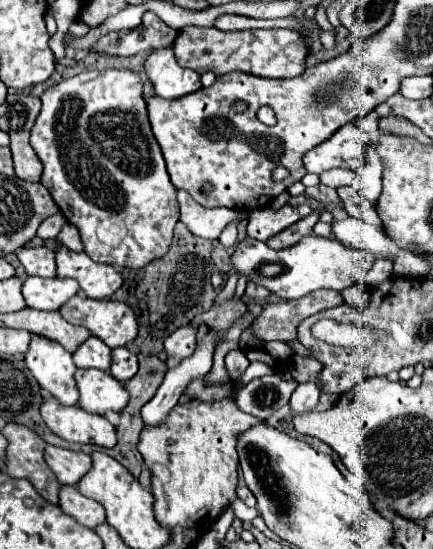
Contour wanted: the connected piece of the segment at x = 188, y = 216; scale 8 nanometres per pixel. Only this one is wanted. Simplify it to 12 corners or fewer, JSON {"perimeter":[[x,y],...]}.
{"perimeter":[[177,191],[181,221],[203,239],[247,219],[235,209],[207,209]]}

